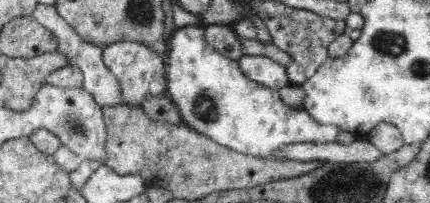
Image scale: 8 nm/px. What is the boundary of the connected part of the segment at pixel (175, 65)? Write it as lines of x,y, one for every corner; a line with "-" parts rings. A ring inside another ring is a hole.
201,24
186,25
173,32
171,48
168,53
169,70
166,72
167,96
175,103
183,124
187,124
199,134
204,134
211,140
226,146
231,150
261,158
283,160
276,152
289,143
333,143
337,142
339,127
322,125
315,121
307,109
295,109
283,103
279,89
263,87
241,71
239,61
218,53
209,46
205,39
205,26

